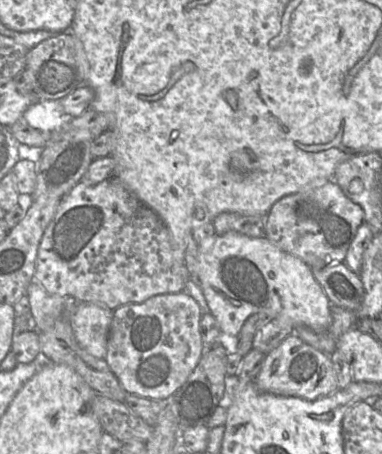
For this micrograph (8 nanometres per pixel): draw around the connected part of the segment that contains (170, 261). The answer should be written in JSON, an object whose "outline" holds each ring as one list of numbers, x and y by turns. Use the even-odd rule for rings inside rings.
{"outline":[[116,177,96,185,81,180,62,198,40,241,34,273,34,281,49,294,99,304,110,310,142,303,155,295,185,291,189,279,185,252,175,247,164,221]]}

